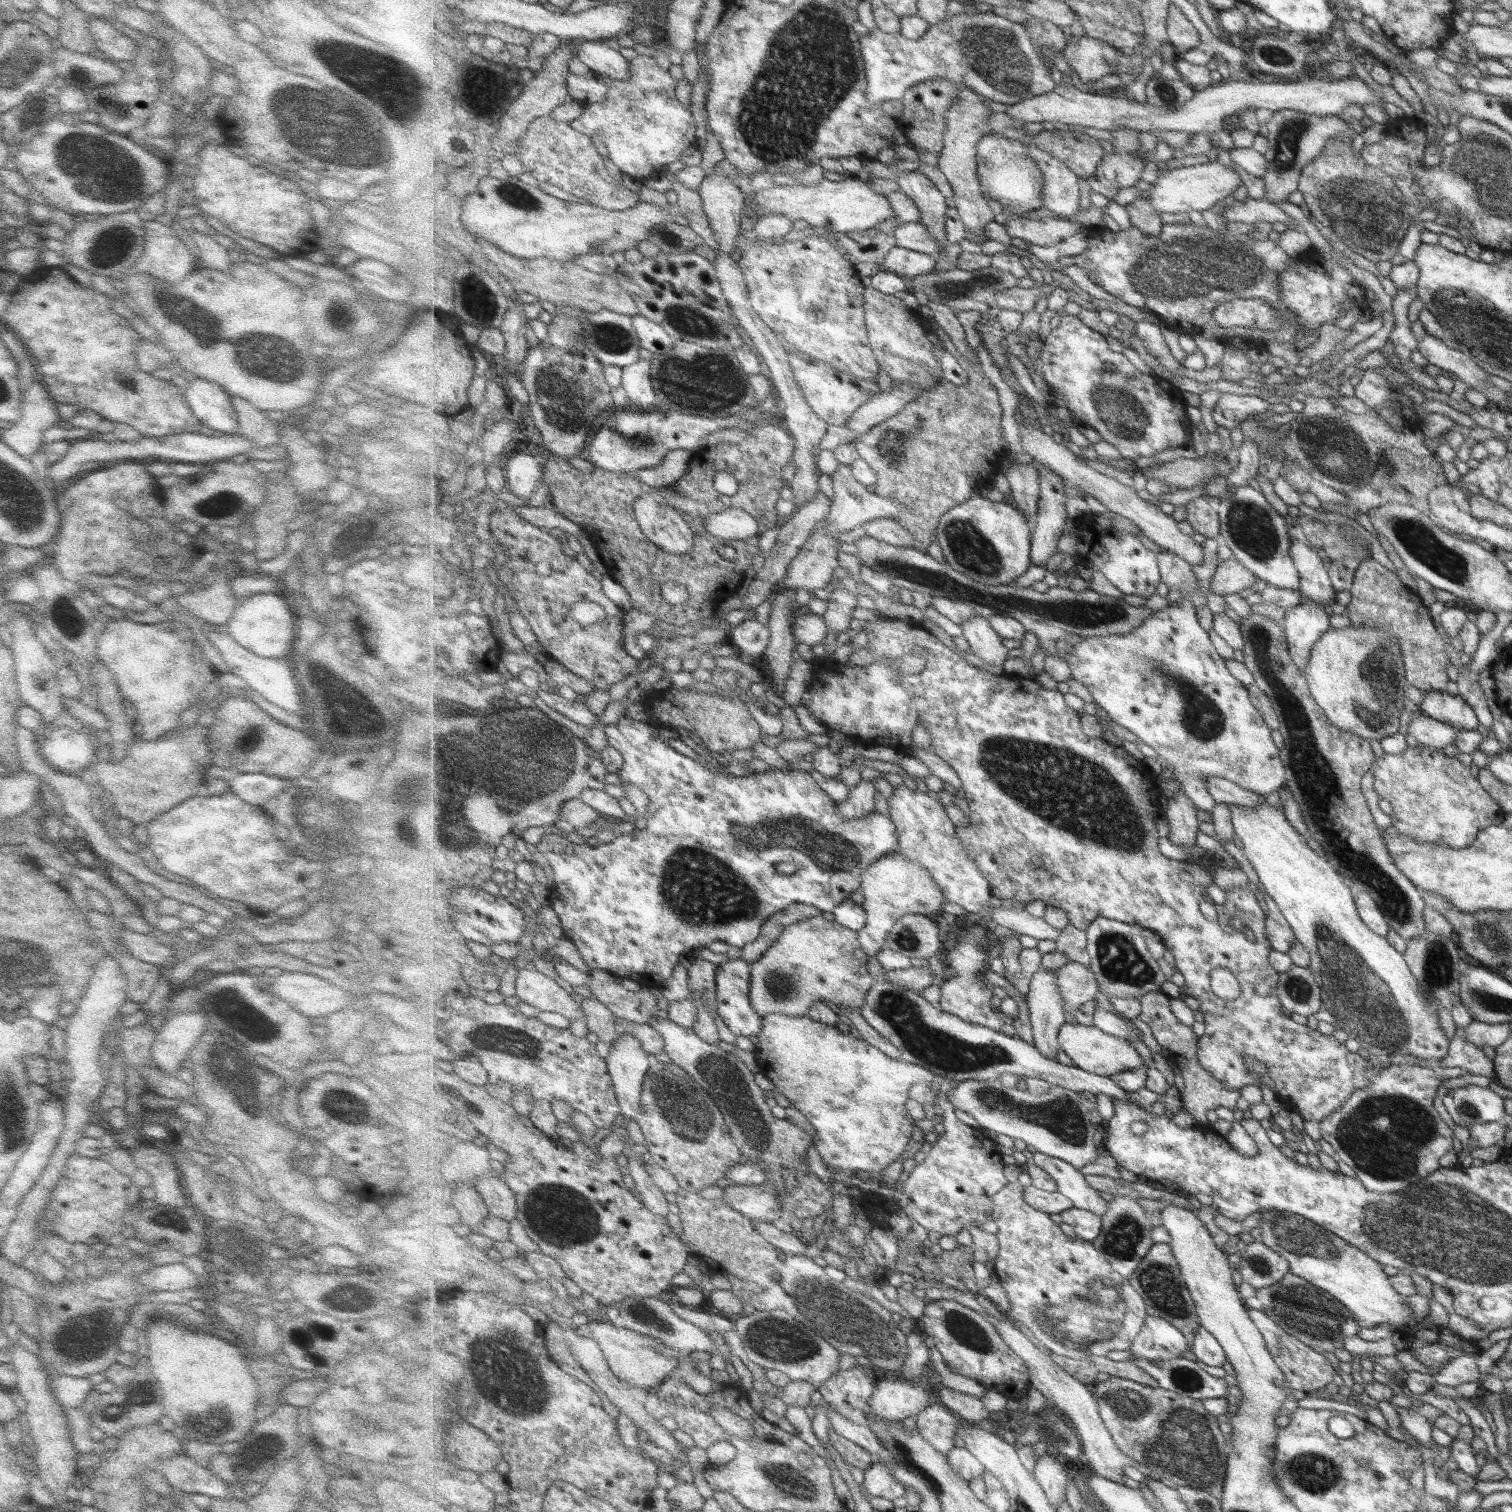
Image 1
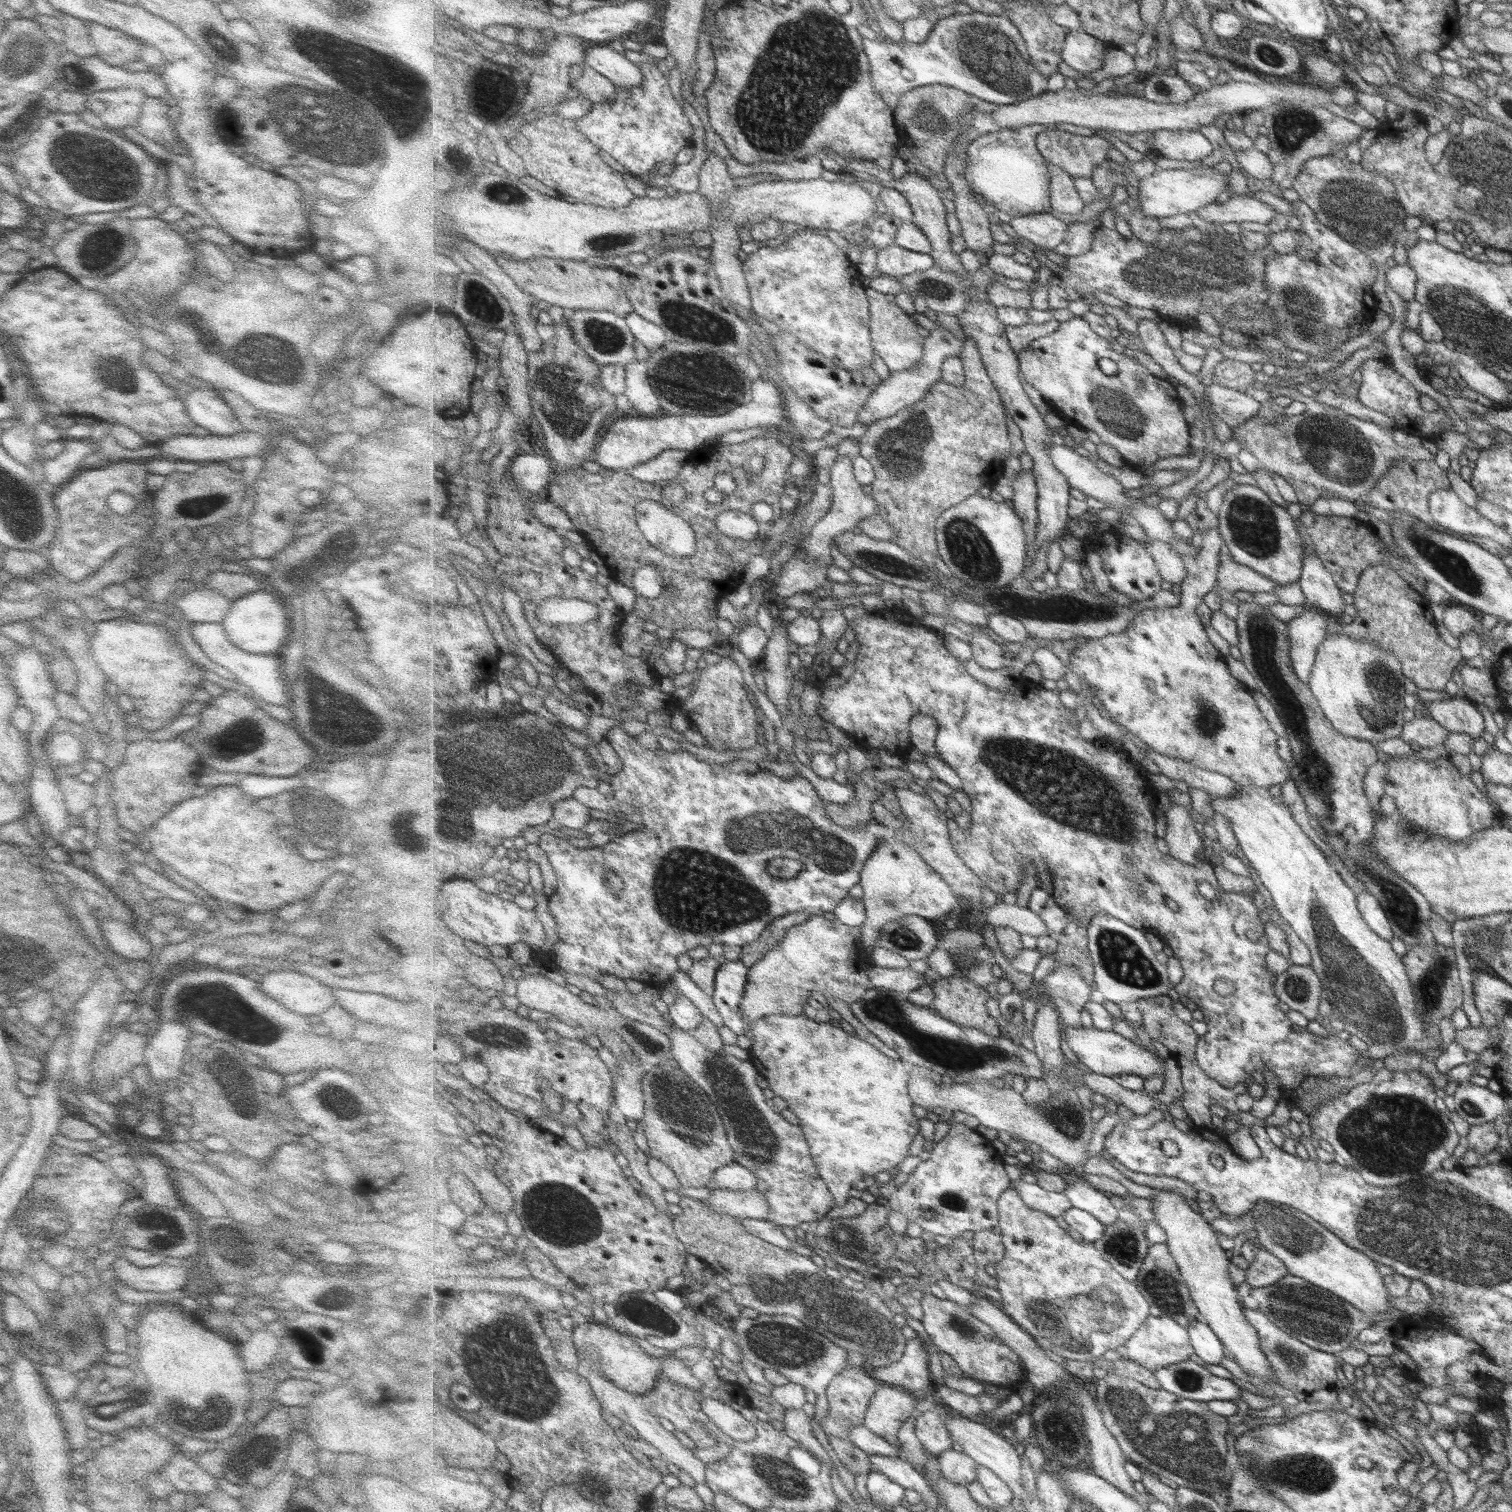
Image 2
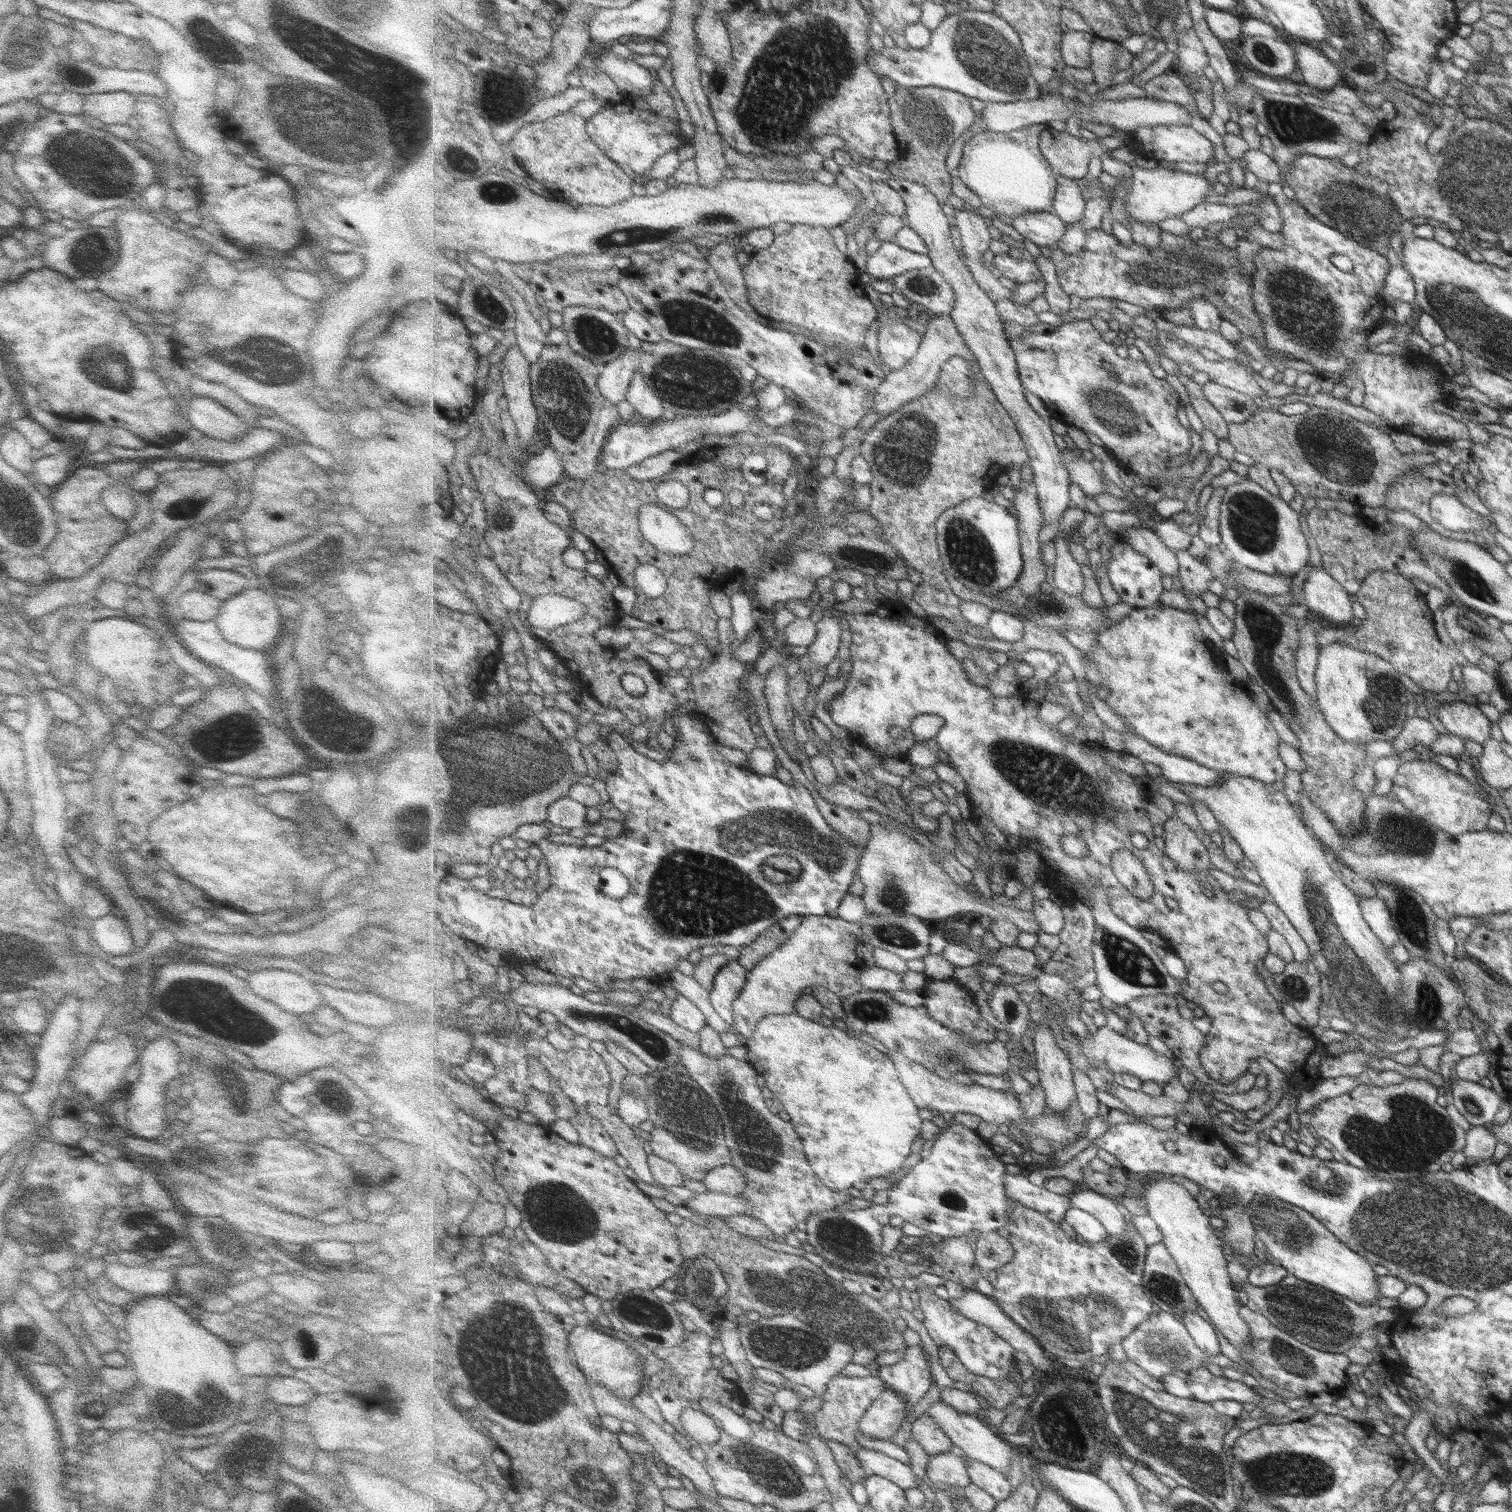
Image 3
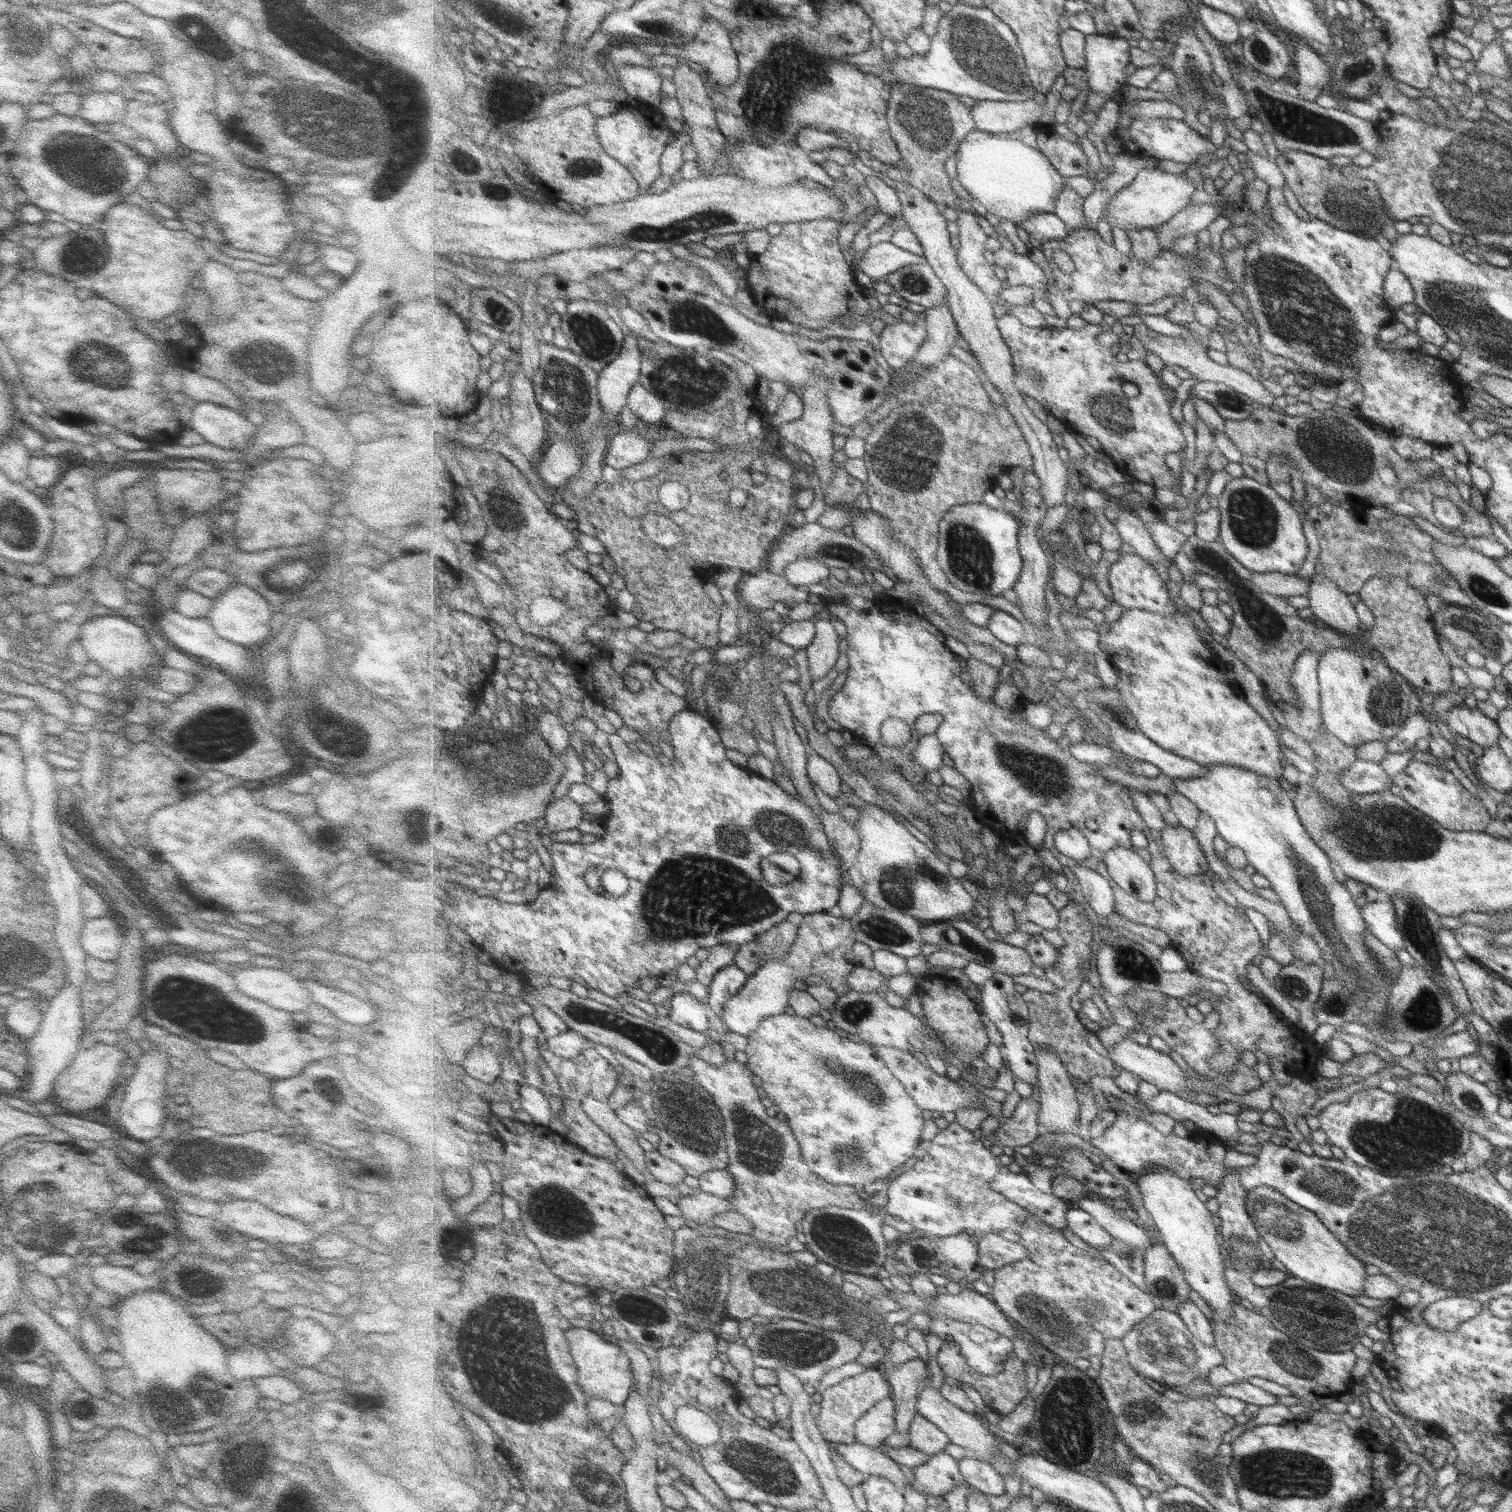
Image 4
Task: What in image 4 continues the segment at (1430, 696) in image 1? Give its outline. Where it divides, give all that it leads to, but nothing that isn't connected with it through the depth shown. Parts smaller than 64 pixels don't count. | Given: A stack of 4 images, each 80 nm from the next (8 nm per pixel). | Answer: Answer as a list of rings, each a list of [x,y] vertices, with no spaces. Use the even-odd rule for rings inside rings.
[[[1452,707],[1441,718],[1452,734],[1458,734],[1482,749],[1498,744],[1499,730],[1495,722],[1476,708]]]

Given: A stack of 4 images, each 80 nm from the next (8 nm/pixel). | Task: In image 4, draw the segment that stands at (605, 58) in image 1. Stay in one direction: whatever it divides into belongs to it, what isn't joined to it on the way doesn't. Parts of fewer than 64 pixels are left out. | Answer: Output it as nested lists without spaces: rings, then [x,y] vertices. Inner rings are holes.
[[[620,66],[620,68],[616,68],[616,71],[624,86],[624,90],[628,92],[629,103],[640,103],[659,107],[662,99],[661,84],[663,84],[663,76],[659,74],[657,68],[651,66]]]

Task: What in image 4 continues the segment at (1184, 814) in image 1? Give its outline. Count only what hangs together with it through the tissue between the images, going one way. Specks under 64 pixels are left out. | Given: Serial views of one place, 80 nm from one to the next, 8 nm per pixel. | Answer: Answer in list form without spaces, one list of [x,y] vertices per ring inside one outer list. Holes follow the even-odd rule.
[[[1183,825],[1165,826],[1160,843],[1177,874],[1191,877],[1209,872],[1208,858],[1193,830]]]

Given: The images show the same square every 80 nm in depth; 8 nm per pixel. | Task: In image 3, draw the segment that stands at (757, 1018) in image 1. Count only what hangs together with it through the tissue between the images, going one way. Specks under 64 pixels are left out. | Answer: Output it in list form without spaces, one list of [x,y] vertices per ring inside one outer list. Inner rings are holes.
[[[729,959],[728,963],[716,974],[710,999],[715,1010],[734,1026],[733,1003],[740,996],[748,981],[749,970],[738,960]]]

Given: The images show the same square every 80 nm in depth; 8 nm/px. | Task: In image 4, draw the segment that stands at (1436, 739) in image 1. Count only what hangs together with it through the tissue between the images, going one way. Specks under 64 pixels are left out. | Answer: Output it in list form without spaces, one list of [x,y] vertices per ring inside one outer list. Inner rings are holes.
[[[1419,712],[1409,714],[1397,734],[1384,743],[1386,751],[1391,754],[1399,754],[1413,750],[1416,740],[1420,738],[1428,740],[1431,736],[1429,726],[1429,722]]]

